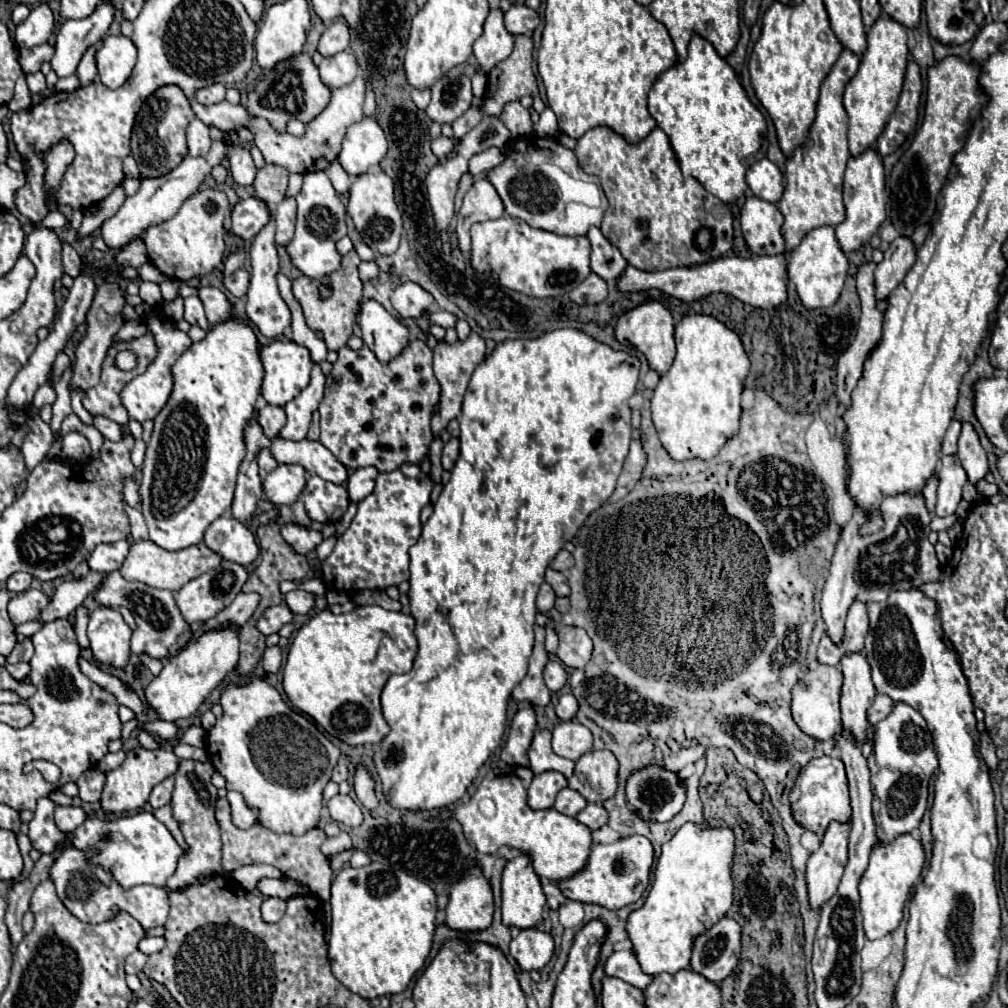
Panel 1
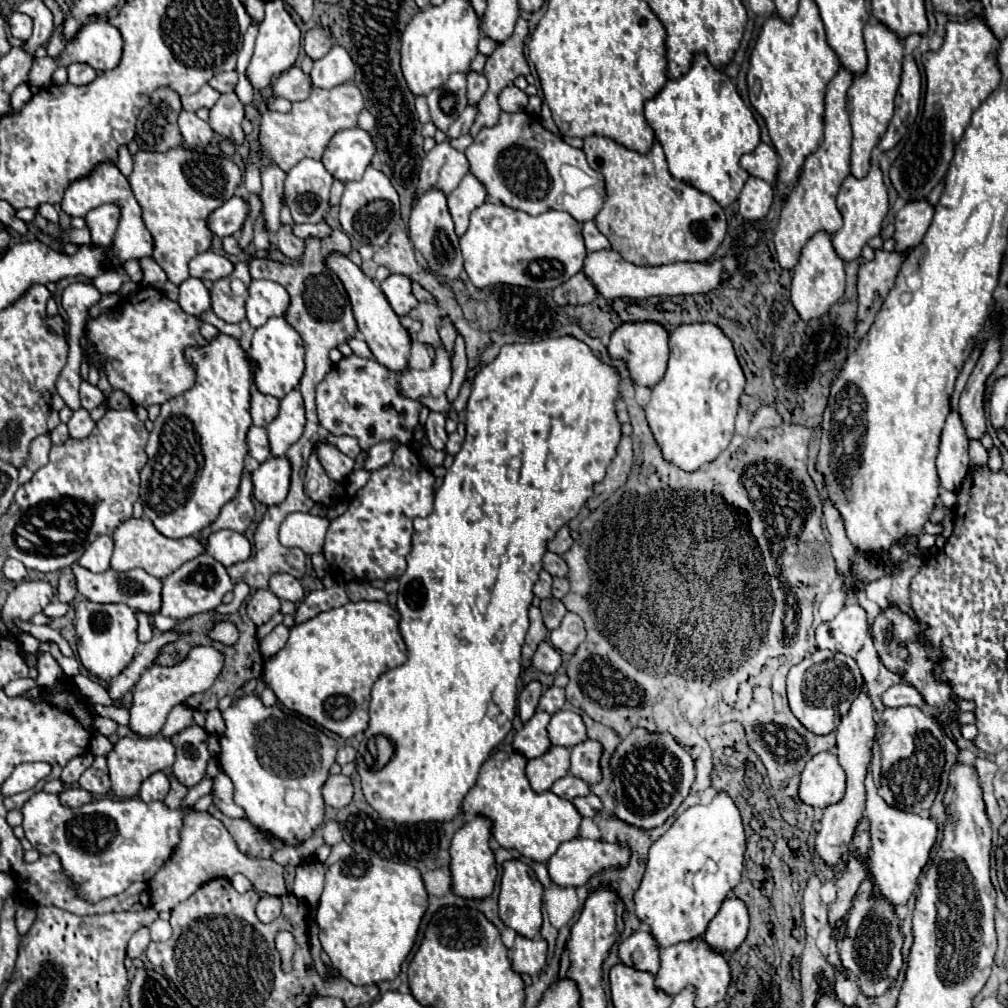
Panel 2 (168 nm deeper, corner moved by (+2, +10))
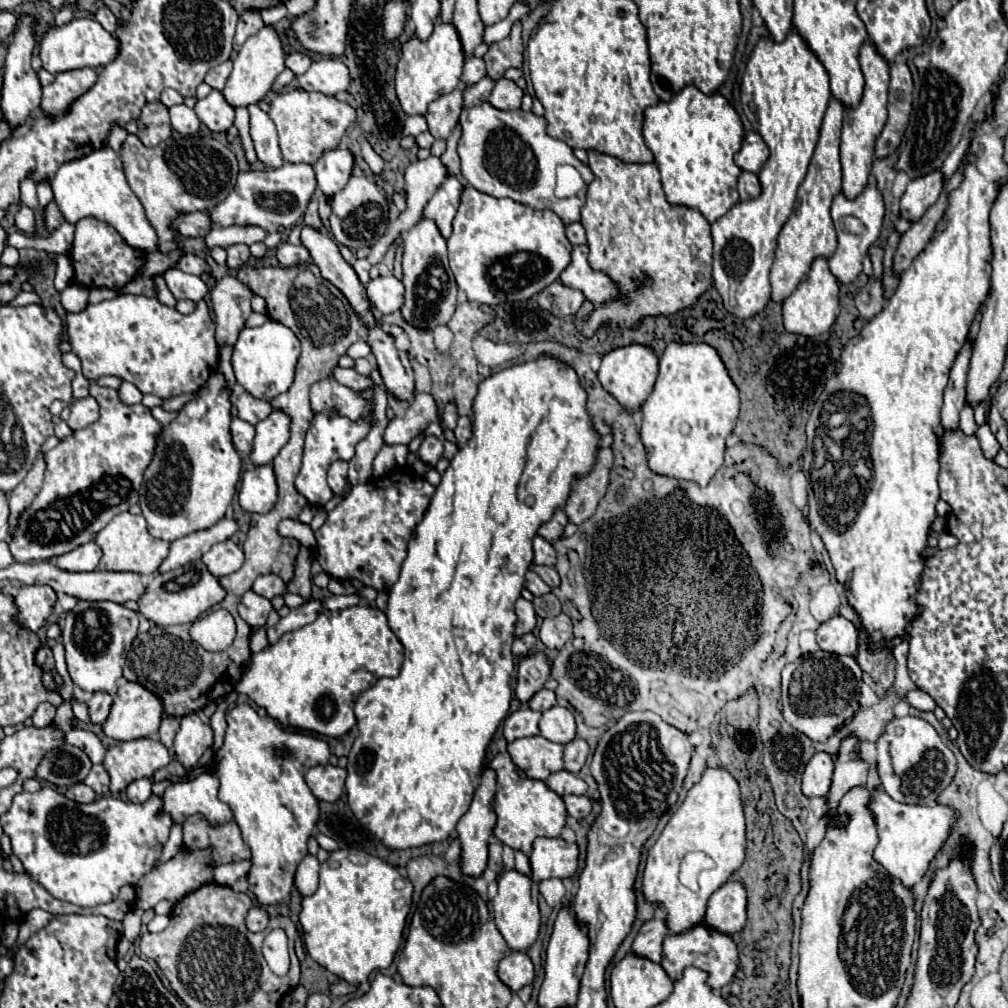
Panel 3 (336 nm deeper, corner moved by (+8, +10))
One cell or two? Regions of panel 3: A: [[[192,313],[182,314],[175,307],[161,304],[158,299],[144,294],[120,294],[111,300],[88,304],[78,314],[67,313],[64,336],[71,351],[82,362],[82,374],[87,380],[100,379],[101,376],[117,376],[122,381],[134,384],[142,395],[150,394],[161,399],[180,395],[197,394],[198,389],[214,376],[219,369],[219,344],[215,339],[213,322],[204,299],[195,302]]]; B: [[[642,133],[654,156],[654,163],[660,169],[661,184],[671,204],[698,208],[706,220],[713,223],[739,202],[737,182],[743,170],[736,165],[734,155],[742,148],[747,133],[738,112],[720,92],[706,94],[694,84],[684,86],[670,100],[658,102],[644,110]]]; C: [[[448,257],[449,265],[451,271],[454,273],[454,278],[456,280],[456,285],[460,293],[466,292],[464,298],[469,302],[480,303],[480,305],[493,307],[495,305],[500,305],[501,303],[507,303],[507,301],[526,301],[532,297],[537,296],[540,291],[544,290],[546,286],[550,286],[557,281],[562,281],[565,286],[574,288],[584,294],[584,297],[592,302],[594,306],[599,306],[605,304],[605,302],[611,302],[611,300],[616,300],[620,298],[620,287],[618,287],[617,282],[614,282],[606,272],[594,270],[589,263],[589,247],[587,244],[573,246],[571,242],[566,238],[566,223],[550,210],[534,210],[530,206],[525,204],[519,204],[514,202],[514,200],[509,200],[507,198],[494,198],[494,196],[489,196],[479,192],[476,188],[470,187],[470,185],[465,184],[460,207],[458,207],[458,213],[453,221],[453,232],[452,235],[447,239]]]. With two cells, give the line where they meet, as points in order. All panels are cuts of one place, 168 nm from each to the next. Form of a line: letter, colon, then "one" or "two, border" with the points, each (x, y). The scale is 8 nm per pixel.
A: one
B: one
C: two, border (573, 246), (570, 253), (570, 262), (561, 272), (559, 280)

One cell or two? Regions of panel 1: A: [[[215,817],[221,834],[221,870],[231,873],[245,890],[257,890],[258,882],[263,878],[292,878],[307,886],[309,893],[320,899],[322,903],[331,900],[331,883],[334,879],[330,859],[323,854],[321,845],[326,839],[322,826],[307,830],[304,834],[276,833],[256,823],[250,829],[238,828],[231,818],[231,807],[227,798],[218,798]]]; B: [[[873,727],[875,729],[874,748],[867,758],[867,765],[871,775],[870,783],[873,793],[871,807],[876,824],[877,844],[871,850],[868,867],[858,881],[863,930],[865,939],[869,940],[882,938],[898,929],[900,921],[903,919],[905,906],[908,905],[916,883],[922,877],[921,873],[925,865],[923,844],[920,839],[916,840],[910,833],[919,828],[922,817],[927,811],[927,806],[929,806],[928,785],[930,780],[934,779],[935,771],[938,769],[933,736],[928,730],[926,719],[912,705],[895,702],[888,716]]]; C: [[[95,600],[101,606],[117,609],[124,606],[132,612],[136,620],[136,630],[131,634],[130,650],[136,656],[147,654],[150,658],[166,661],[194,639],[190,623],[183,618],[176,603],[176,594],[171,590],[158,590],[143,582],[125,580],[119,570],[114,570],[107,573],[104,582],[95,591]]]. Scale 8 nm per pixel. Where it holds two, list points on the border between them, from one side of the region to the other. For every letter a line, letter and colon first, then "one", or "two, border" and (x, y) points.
A: two, border (231, 873), (234, 869), (244, 864), (267, 863), (273, 865), (283, 876)
B: two, border (909, 833), (904, 833), (891, 842), (877, 844)
C: one

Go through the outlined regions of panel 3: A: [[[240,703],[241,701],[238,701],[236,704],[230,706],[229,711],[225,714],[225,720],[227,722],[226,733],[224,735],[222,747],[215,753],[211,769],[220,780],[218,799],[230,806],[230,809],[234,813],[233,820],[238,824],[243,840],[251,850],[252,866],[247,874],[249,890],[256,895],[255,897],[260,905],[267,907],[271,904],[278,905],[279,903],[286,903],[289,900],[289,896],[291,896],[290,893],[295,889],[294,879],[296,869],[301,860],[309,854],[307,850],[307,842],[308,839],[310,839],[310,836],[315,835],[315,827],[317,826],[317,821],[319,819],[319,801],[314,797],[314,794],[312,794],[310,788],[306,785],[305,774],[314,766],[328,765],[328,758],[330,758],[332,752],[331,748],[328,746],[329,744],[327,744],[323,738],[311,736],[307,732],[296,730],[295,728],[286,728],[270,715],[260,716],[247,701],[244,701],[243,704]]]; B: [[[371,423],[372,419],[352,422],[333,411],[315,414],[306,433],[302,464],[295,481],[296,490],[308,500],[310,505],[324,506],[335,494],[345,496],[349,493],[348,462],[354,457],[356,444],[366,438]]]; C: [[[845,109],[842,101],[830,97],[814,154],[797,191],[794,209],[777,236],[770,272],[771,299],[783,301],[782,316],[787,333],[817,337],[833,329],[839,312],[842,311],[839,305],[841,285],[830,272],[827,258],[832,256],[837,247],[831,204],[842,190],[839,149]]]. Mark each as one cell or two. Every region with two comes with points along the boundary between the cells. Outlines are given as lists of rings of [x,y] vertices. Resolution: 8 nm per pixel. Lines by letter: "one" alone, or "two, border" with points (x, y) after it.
A: one
B: two, border (347, 462), (343, 459), (335, 459), (327, 467), (326, 482), (335, 493)
C: two, border (826, 258), (823, 255), (818, 255), (811, 262), (809, 270), (782, 300)

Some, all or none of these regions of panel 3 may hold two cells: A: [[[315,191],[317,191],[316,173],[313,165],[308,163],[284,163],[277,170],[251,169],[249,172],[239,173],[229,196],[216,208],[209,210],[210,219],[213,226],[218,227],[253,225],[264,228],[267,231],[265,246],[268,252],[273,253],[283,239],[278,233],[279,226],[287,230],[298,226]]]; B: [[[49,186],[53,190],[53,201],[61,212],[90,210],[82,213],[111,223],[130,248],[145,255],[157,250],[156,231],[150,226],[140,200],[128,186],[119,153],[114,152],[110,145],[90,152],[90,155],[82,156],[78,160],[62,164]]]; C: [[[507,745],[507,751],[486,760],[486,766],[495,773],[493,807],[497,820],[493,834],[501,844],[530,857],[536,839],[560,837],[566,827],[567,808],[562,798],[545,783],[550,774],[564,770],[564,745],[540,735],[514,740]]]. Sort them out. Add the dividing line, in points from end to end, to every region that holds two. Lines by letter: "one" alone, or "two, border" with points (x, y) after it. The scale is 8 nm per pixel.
A: one
B: one
C: two, border (507, 750), (511, 760), (528, 777), (544, 782)

